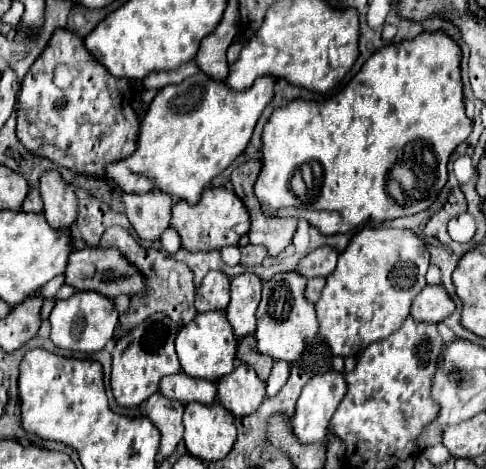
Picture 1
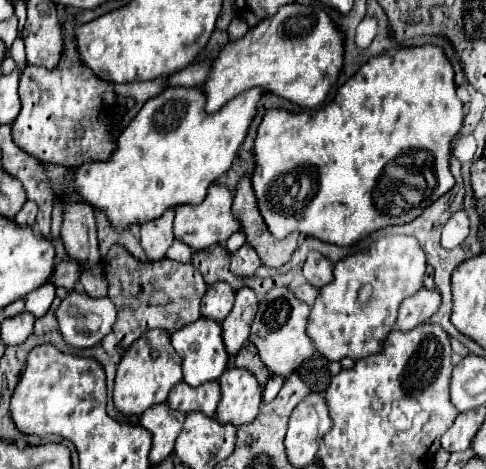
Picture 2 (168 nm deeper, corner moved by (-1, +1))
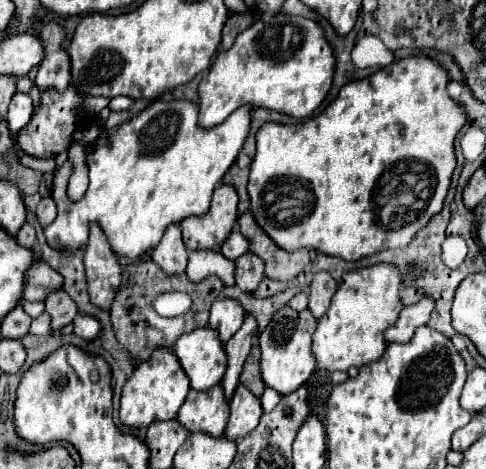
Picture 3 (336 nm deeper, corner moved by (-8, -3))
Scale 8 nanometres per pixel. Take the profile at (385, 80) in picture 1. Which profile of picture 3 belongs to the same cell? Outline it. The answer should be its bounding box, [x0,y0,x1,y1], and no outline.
[248,56,466,260]

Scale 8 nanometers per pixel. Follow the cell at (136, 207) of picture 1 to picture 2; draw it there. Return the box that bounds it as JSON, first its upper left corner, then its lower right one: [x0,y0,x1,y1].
[141,210,173,262]

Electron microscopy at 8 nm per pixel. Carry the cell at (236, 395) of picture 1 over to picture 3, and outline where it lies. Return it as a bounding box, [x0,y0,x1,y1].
[224,384,262,440]

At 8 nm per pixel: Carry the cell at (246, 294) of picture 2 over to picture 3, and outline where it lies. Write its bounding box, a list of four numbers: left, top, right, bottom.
[222,316,256,398]

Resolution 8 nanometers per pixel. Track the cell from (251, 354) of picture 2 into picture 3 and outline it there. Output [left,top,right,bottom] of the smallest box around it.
[240,344,264,398]

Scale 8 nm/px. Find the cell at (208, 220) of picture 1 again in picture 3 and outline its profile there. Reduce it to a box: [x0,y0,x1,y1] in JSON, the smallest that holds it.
[180,184,238,250]

